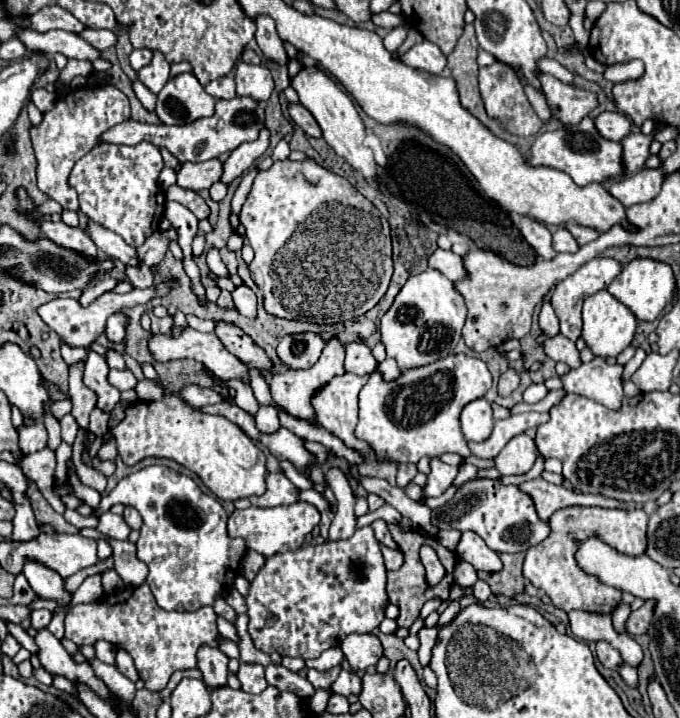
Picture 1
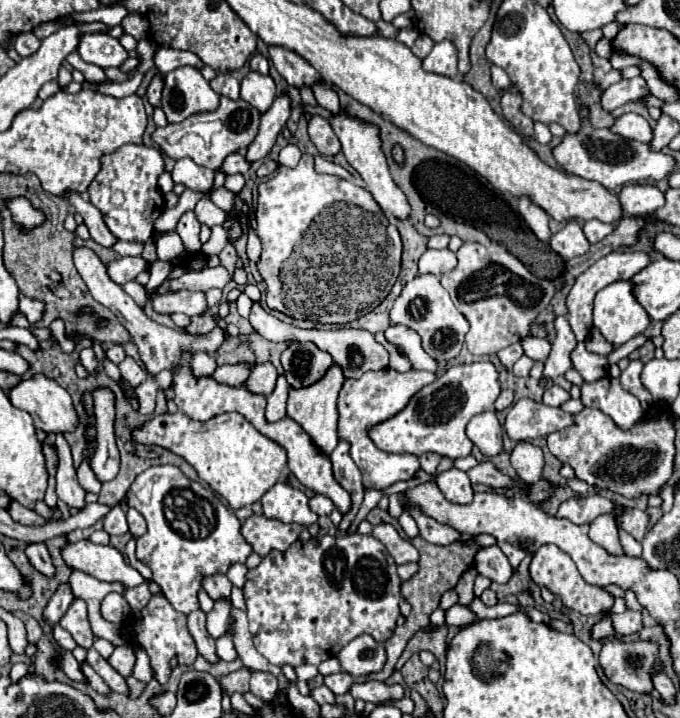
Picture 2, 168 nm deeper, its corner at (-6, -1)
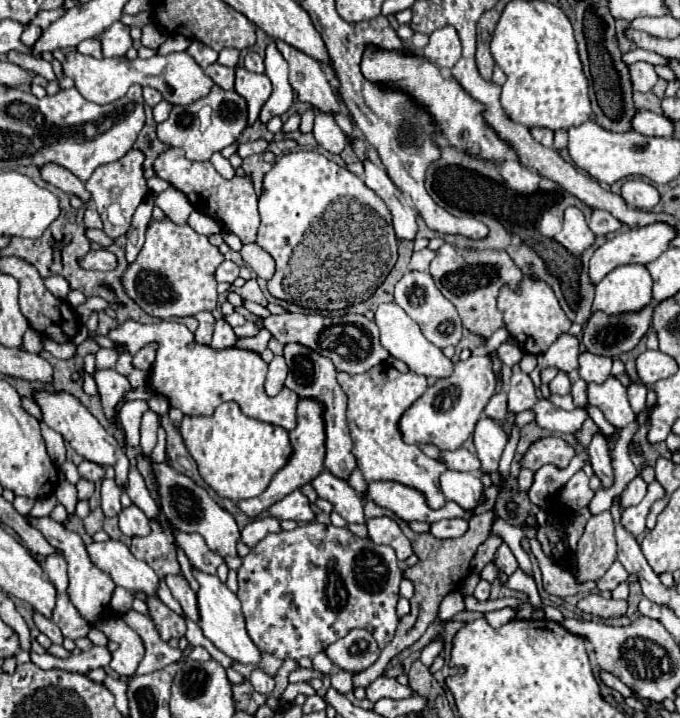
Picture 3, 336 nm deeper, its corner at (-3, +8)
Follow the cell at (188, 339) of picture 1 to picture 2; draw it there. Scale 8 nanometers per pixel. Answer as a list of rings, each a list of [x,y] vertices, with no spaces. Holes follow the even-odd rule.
[[[81,246],[81,248],[75,248],[73,252],[73,262],[75,262],[75,268],[77,272],[81,274],[81,278],[85,280],[91,296],[101,302],[103,306],[107,306],[109,310],[115,312],[115,316],[119,318],[119,322],[129,330],[129,334],[133,336],[133,342],[137,346],[139,342],[139,354],[141,354],[141,360],[143,364],[147,366],[149,374],[159,374],[161,370],[165,368],[173,368],[181,358],[183,358],[183,352],[207,352],[207,354],[213,354],[219,350],[219,346],[223,344],[223,332],[219,328],[213,328],[211,332],[207,334],[189,334],[189,332],[181,332],[181,330],[173,330],[173,328],[167,328],[167,326],[161,326],[157,322],[153,322],[151,318],[145,316],[145,312],[133,302],[133,298],[123,290],[123,286],[115,284],[111,280],[111,276],[107,276],[107,266],[99,260],[99,256],[87,248],[87,246]]]

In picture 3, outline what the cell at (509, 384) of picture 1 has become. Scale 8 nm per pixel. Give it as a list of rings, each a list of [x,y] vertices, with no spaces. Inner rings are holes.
[[[502,391],[502,393],[492,395],[490,403],[484,409],[484,415],[490,417],[490,419],[494,419],[494,421],[504,421],[506,413],[508,413],[508,409],[506,409],[506,393]]]

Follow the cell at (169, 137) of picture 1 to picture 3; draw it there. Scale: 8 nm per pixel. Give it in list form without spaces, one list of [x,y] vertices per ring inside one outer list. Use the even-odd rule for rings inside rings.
[[[214,85],[212,91],[202,97],[200,101],[192,103],[192,105],[174,105],[172,111],[170,111],[170,117],[162,123],[158,123],[158,139],[164,141],[166,145],[170,147],[180,147],[184,149],[186,157],[188,159],[194,159],[194,161],[208,161],[212,157],[212,153],[216,151],[222,151],[224,147],[228,147],[230,143],[234,143],[240,133],[246,129],[246,119],[248,119],[248,113],[246,113],[246,101],[236,93],[236,91],[224,91],[222,87]],[[202,105],[210,105],[212,107],[212,125],[202,133],[200,131],[200,123],[198,123],[198,109]]]

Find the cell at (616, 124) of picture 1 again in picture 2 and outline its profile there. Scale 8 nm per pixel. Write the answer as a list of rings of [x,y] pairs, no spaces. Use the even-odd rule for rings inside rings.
[[[623,114],[615,120],[611,126],[611,132],[627,138],[627,140],[639,140],[639,142],[651,142],[653,132],[647,124],[647,120],[639,114]]]

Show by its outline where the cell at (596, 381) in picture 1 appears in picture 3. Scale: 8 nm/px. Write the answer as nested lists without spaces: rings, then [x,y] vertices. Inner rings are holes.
[[[608,377],[602,385],[590,383],[588,401],[590,401],[590,405],[598,407],[616,429],[624,429],[626,425],[630,425],[636,419],[630,403],[628,403],[626,387],[616,377]]]

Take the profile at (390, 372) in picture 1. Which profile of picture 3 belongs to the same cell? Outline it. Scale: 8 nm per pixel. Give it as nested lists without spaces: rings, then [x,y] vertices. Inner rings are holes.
[[[382,363],[362,375],[338,373],[338,383],[348,395],[348,427],[354,441],[354,457],[358,469],[366,481],[396,481],[406,487],[420,491],[432,509],[440,509],[446,503],[444,493],[440,491],[440,475],[446,471],[446,465],[438,459],[430,459],[422,453],[418,445],[402,441],[398,423],[400,415],[424,395],[428,383],[426,377],[416,373],[400,373],[388,363]]]

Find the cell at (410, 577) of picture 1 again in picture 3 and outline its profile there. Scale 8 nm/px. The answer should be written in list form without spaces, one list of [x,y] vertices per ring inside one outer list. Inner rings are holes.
[[[364,501],[364,513],[366,513],[366,519],[382,517],[382,515],[394,519],[400,525],[400,529],[404,531],[404,535],[410,539],[412,549],[414,549],[414,553],[418,555],[420,561],[414,567],[408,567],[404,571],[404,577],[408,577],[414,583],[414,589],[416,589],[414,591],[414,603],[418,605],[418,617],[416,617],[416,623],[414,623],[414,627],[410,631],[404,631],[406,627],[400,625],[400,629],[396,631],[396,637],[382,649],[382,657],[378,657],[378,661],[372,667],[368,667],[366,671],[354,675],[354,687],[368,687],[368,683],[372,683],[374,679],[378,679],[384,673],[384,669],[390,663],[390,659],[396,657],[400,651],[408,649],[410,645],[414,645],[424,635],[424,631],[428,629],[428,625],[438,619],[440,601],[448,593],[456,591],[458,585],[460,585],[458,581],[470,573],[470,561],[474,559],[476,549],[488,539],[490,527],[492,527],[492,511],[486,511],[482,515],[476,515],[476,517],[470,519],[470,529],[468,529],[468,533],[464,537],[458,537],[458,539],[438,539],[432,533],[414,533],[402,519],[398,519],[396,515],[392,515],[392,511],[376,507],[376,503],[372,503],[372,501]]]

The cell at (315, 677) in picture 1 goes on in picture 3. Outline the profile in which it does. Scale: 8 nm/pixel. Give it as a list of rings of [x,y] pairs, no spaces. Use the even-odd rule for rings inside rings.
[[[336,669],[334,673],[330,673],[330,681],[332,681],[332,687],[336,691],[340,691],[342,695],[346,695],[346,693],[352,691],[352,675],[348,671]]]

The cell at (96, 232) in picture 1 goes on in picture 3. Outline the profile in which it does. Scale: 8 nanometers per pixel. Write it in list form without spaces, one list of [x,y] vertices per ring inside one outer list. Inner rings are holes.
[[[46,163],[44,167],[40,167],[40,175],[46,183],[50,183],[66,193],[74,193],[82,201],[90,201],[90,193],[86,191],[84,183],[76,175],[72,175],[66,167],[60,167],[56,163]]]

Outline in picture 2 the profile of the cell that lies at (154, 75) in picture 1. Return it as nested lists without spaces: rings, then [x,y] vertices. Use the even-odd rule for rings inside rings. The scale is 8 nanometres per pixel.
[[[155,74],[147,88],[147,98],[151,106],[161,106],[161,92],[163,92],[163,74]]]

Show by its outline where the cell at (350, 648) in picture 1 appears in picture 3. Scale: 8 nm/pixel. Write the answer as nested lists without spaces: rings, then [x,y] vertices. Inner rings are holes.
[[[352,629],[346,637],[332,643],[324,653],[344,671],[364,671],[378,659],[380,649],[368,631]]]

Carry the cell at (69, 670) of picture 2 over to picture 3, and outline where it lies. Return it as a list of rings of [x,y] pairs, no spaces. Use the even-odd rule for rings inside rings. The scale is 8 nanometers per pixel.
[[[34,611],[34,615],[32,615],[32,619],[34,619],[34,623],[36,623],[36,627],[44,633],[44,635],[48,635],[50,639],[52,639],[52,643],[62,643],[62,633],[60,633],[60,629],[50,621],[50,619],[46,619],[44,615],[40,615],[38,611]]]

